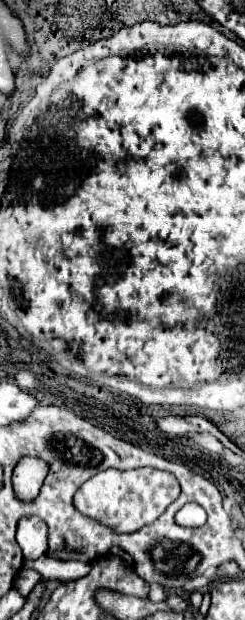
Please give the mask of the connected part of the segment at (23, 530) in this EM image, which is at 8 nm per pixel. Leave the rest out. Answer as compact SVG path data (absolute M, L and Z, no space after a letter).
M21 517L17 525L17 543L25 559L37 559L47 553L47 523L41 517Z

